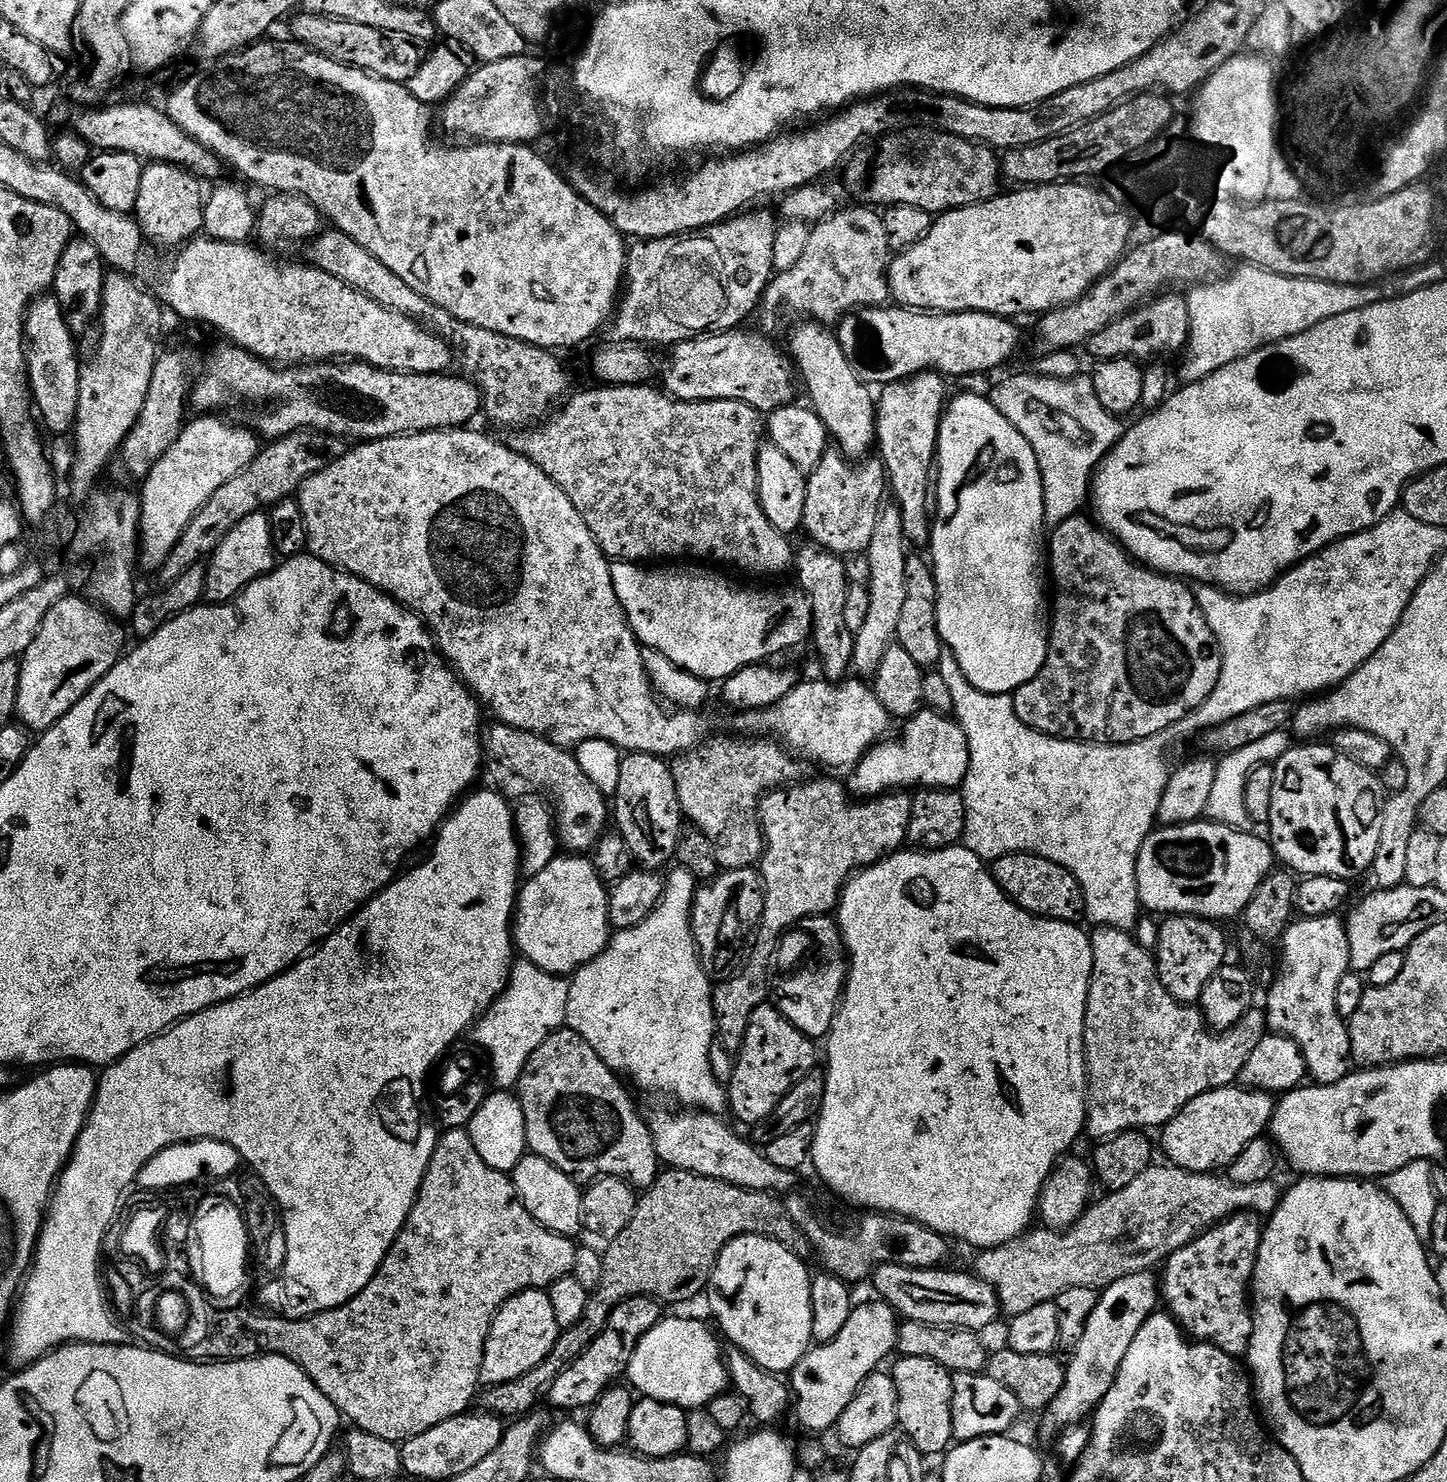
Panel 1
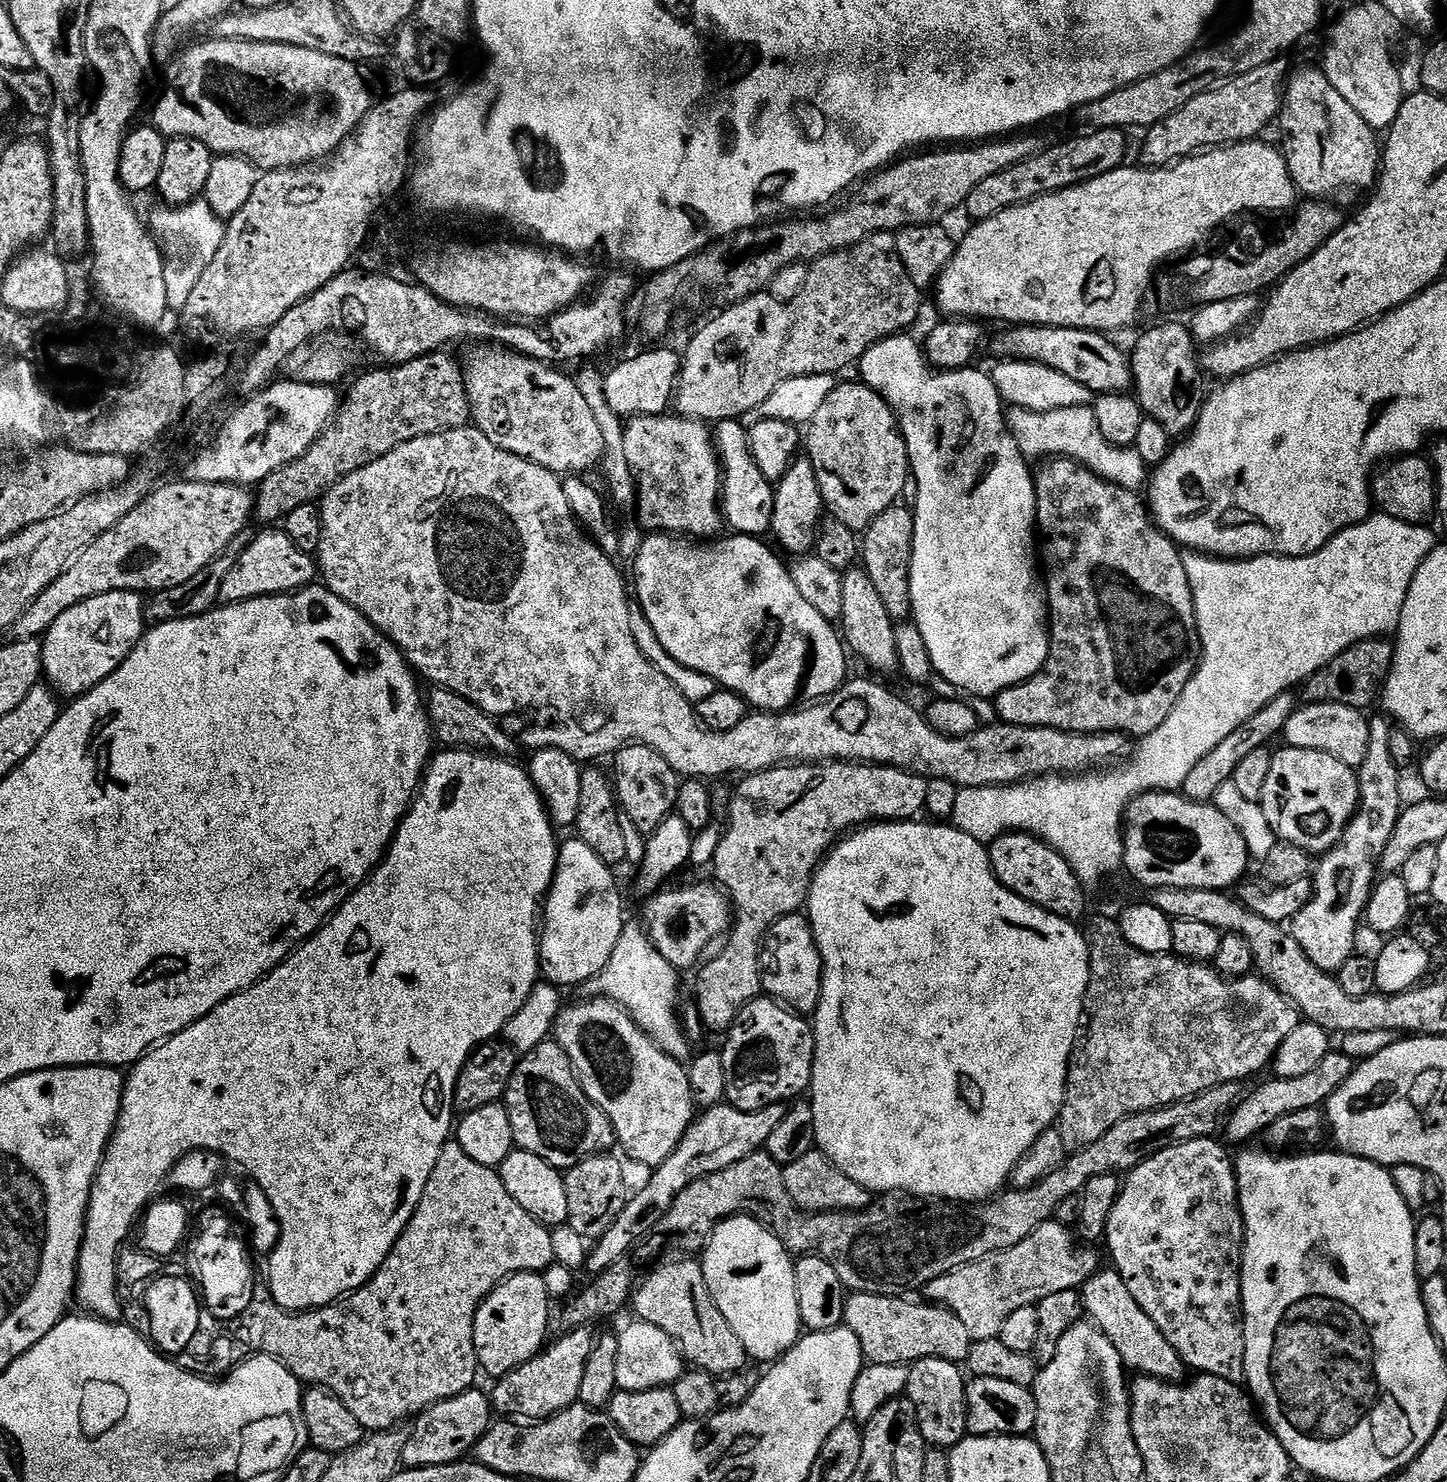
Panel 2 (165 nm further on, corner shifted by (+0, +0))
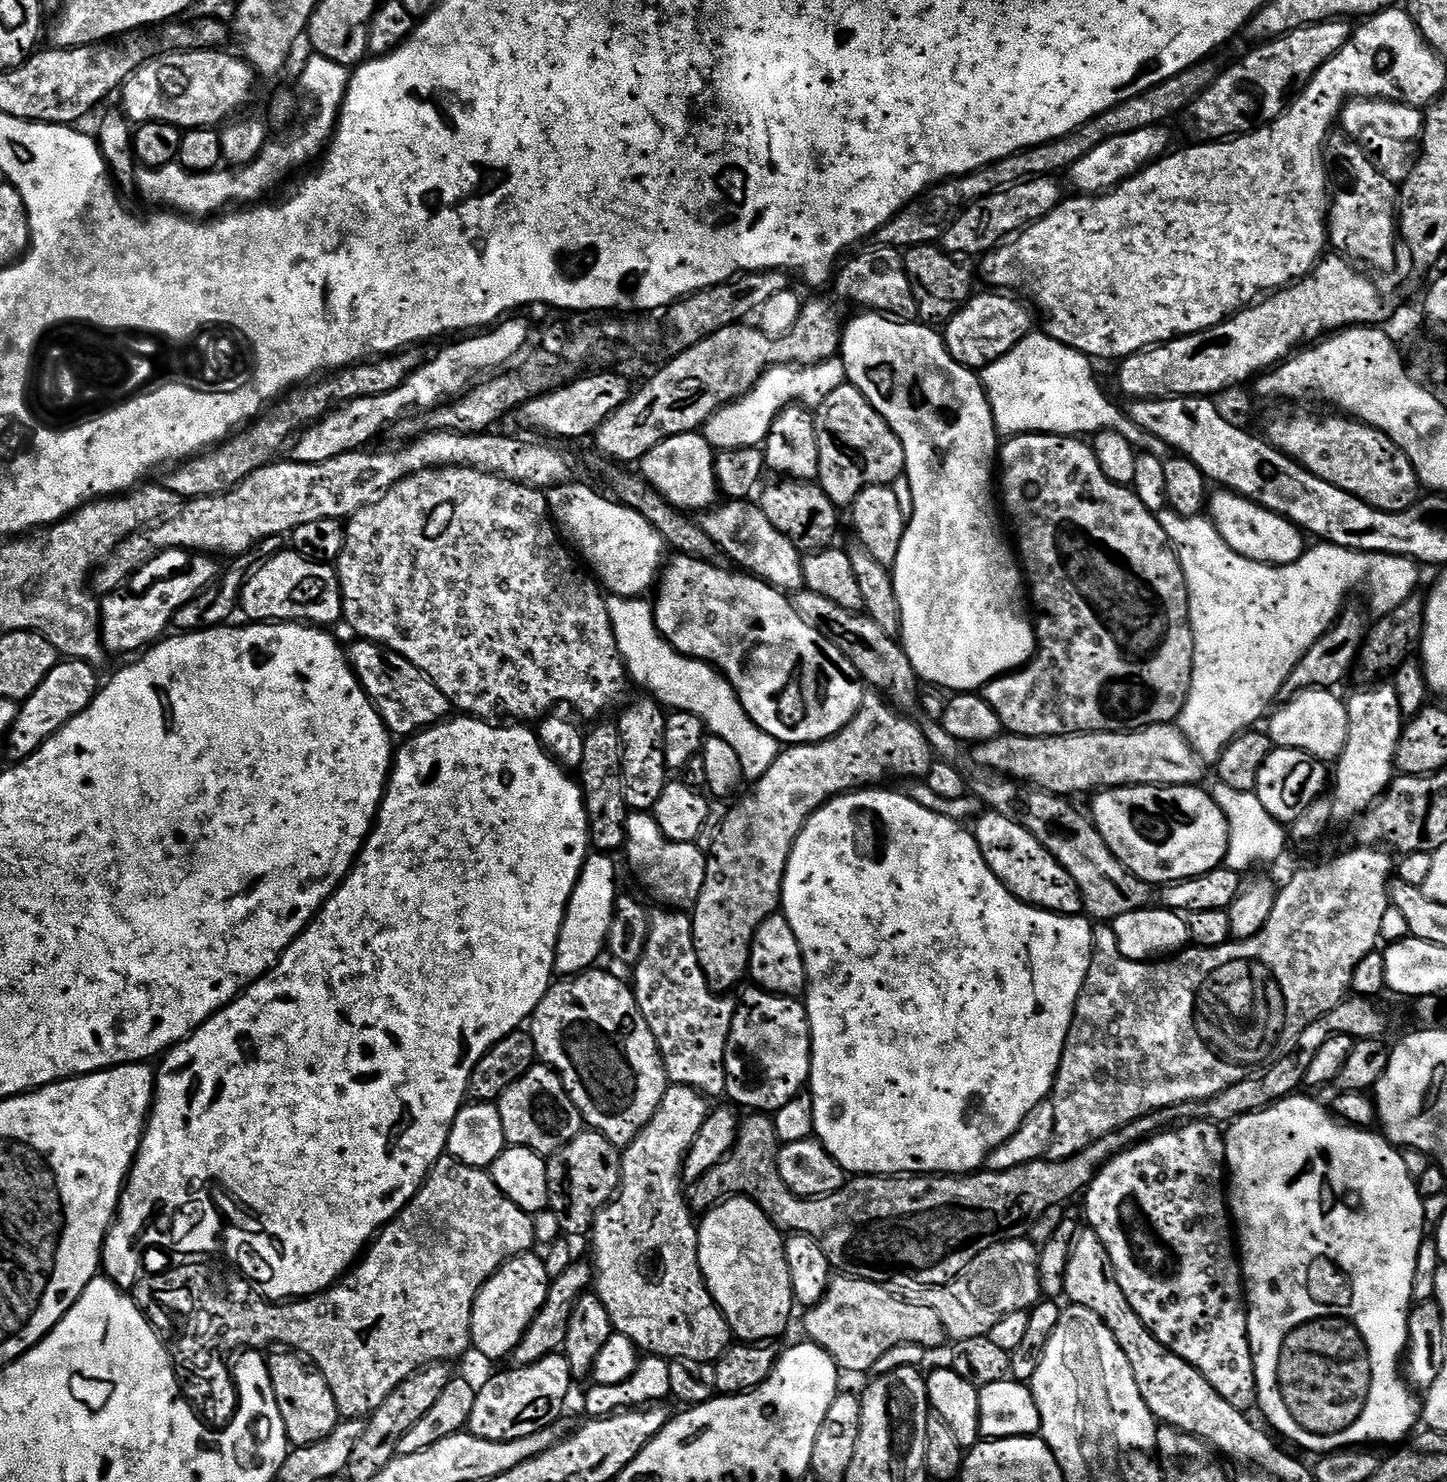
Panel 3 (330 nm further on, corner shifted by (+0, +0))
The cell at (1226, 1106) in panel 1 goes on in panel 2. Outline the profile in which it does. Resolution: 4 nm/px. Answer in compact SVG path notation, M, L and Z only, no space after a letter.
M1330 1050L1326 1058L1322 1058L1322 1062L1318 1062L1318 1066L1310 1070L1310 1074L1302 1074L1302 1078L1282 1078L1281 1080L1269 1078L1249 1096L1247 1093L1232 1109L1226 1121L1226 1133L1228 1132L1229 1138L1234 1143L1247 1145L1252 1142L1247 1140L1254 1139L1259 1132L1260 1135L1267 1133L1268 1127L1278 1122L1278 1118L1286 1118L1298 1110L1327 1105L1328 1099L1342 1086L1342 1082L1350 1078L1353 1067L1354 1060L1351 1060L1346 1053Z

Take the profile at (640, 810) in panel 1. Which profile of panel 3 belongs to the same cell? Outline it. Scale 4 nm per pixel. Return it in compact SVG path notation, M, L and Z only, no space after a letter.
M644 694L641 697L641 700L634 701L618 717L620 737L622 738L622 750L624 751L622 754L620 777L622 778L622 798L626 802L628 809L633 813L651 813L656 807L658 798L662 798L662 790L670 783L670 776L668 776L670 775L670 769L664 757L664 735L666 734L668 716L661 704L653 700L651 696Z

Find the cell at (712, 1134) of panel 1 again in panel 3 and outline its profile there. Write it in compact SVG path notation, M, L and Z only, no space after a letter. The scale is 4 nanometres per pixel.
M589 970L571 978L557 979L552 987L548 989L548 993L542 998L542 1002L537 1006L535 1012L532 1013L530 1017L530 1031L534 1038L537 1057L542 1058L543 1063L547 1064L549 1068L553 1068L560 1075L560 1080L570 1094L574 1106L578 1106L578 1110L584 1115L585 1125L589 1129L600 1132L611 1144L623 1150L627 1148L630 1142L634 1142L634 1138L648 1125L650 1118L654 1118L654 1114L658 1110L666 1090L670 1087L670 1081L660 1057L658 1042L654 1038L654 1034L650 1034L650 1026L646 1026L646 1018L642 1018L642 1010L636 1004L635 991L629 985L627 988L618 977L611 976L608 972L596 971Z

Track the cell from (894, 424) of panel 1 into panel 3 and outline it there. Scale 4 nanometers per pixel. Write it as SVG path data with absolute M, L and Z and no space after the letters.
M996 290L984 291L988 292L982 293L981 296L973 295L963 307L953 312L942 328L948 352L955 360L963 362L973 370L982 370L988 364L1002 358L1033 331L1033 313L1023 299L1013 298Z

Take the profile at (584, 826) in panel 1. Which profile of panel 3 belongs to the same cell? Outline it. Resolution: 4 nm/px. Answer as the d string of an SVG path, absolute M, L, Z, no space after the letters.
M360 638L355 642L357 644L347 645L348 662L393 737L411 738L425 728L449 719L452 703L425 672L418 670L418 666L373 640Z

